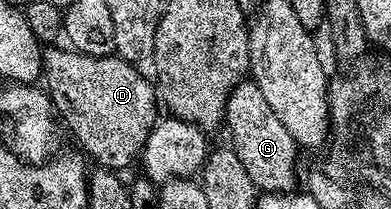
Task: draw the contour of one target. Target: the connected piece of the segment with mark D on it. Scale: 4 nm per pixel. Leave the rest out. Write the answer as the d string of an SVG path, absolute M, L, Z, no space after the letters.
M52 44L43 51L44 69L42 71L42 82L46 87L47 94L52 100L52 105L55 106L55 113L60 116L65 114L64 122L70 129L72 129L73 136L80 141L81 147L79 146L79 149L83 151L91 161L93 158L93 160L96 161L95 165L97 167L111 170L113 172L124 172L124 169L126 169L135 158L137 161L137 159L141 157L146 140L152 131L152 127L155 126L158 121L158 113L156 114L156 106L158 107L158 90L154 85L153 79L151 77L143 78L143 76L136 71L139 69L137 69L133 63L127 62L125 58L113 56L112 54L103 54L103 56L99 58L93 54L79 54L78 51L71 48L63 48L64 50L59 50L58 47L59 45Z

